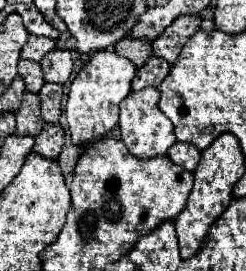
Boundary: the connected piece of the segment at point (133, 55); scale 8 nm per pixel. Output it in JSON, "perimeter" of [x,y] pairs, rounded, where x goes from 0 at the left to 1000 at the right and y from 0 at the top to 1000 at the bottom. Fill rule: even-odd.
{"perimeter":[[[516,125],[492,155],[476,155],[467,192],[500,214],[524,214],[549,244],[573,244],[573,229],[622,199],[622,177],[614,155],[589,155],[589,140],[533,140],[533,125]]]}

